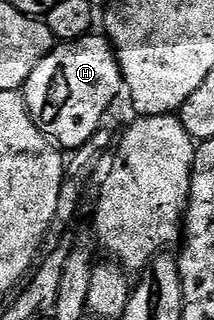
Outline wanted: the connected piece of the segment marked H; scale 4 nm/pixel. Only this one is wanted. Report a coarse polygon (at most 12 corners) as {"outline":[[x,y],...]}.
{"outline":[[107,35],[57,43],[22,89],[64,150],[125,91]]}

